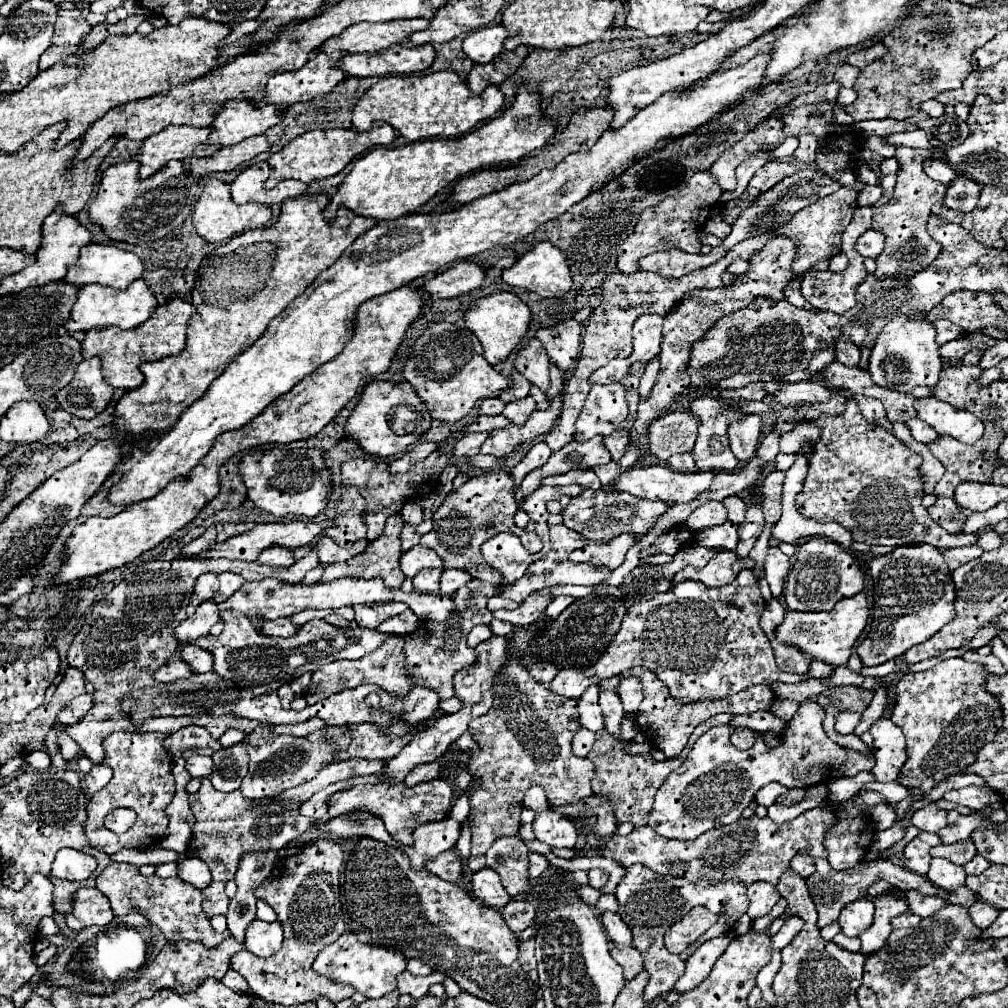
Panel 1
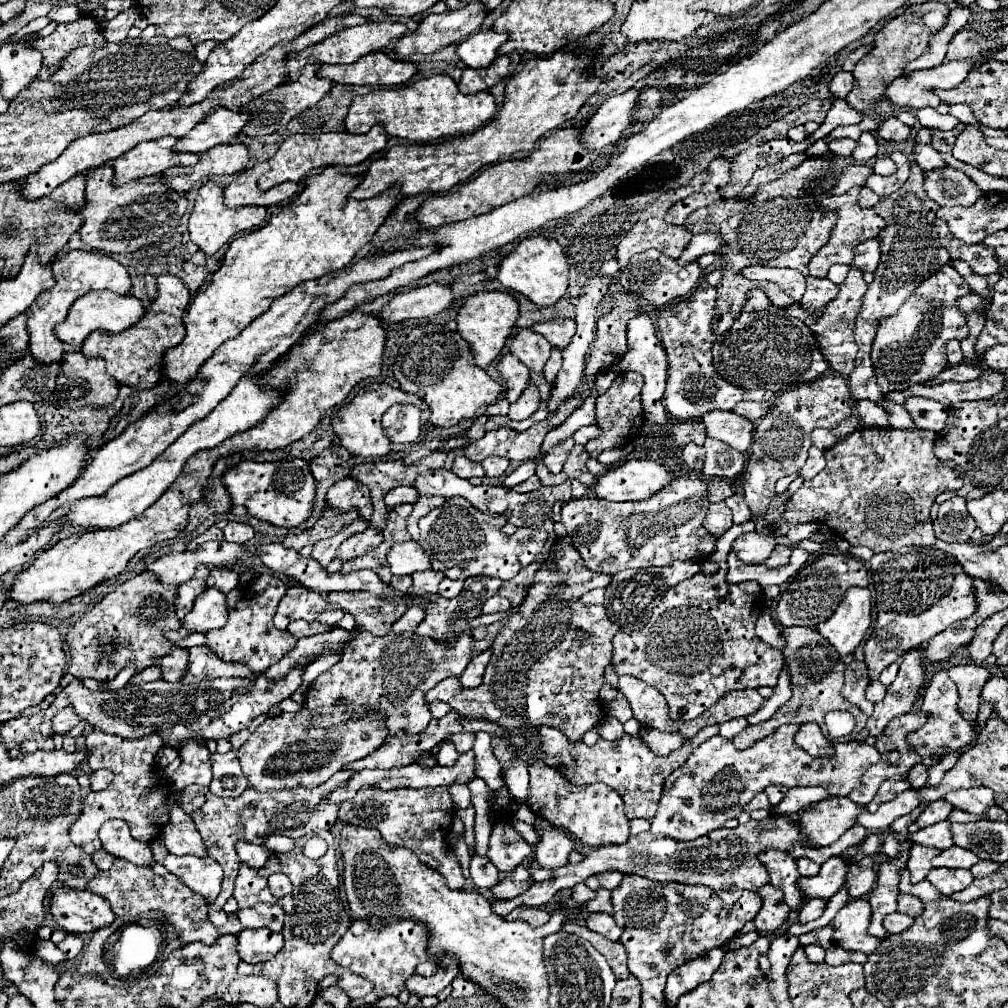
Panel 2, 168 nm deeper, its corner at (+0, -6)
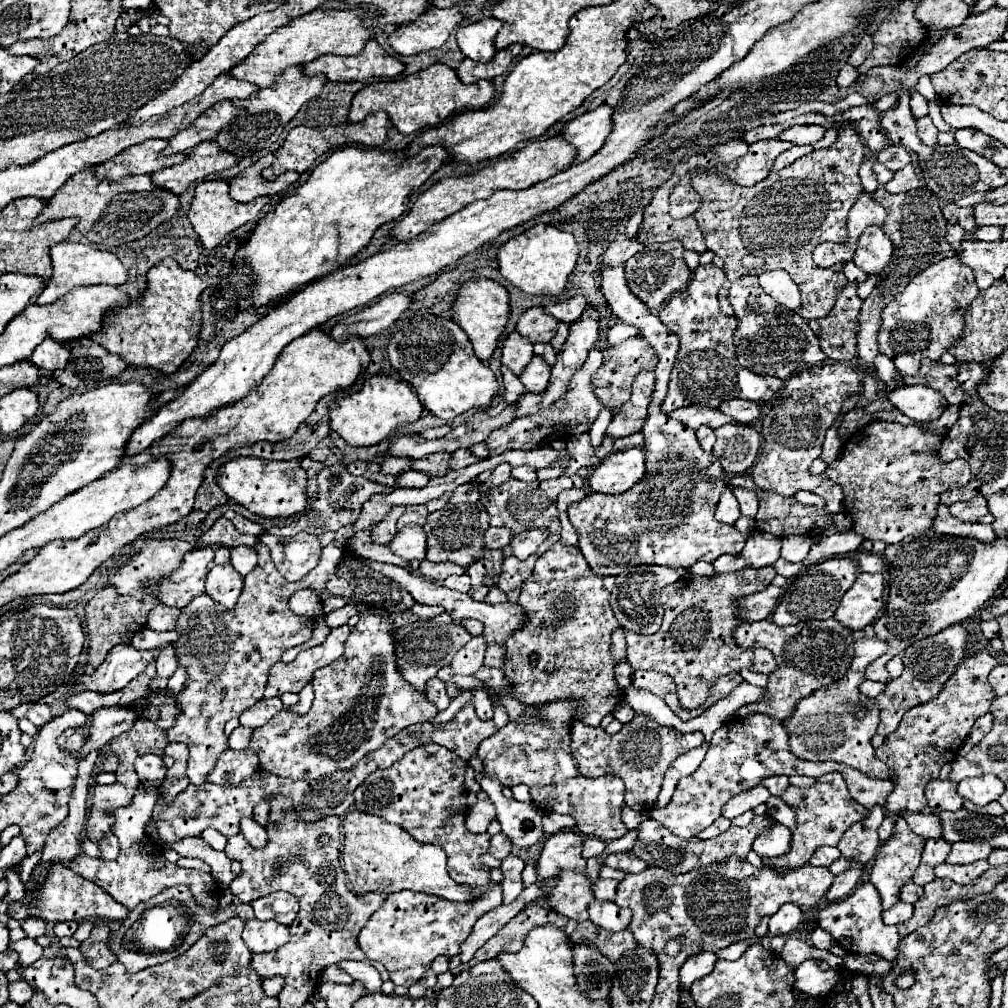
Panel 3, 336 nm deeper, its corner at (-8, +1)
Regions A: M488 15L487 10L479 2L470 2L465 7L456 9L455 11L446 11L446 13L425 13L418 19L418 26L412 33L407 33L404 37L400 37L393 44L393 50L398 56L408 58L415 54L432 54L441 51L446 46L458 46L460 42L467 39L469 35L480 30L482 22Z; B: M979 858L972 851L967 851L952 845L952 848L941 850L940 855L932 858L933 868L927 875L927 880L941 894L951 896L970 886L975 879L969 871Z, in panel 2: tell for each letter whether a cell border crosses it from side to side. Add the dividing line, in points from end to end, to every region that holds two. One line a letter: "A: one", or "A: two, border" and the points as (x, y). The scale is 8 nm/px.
A: one
B: two, border (933, 868), (964, 868), (968, 870)

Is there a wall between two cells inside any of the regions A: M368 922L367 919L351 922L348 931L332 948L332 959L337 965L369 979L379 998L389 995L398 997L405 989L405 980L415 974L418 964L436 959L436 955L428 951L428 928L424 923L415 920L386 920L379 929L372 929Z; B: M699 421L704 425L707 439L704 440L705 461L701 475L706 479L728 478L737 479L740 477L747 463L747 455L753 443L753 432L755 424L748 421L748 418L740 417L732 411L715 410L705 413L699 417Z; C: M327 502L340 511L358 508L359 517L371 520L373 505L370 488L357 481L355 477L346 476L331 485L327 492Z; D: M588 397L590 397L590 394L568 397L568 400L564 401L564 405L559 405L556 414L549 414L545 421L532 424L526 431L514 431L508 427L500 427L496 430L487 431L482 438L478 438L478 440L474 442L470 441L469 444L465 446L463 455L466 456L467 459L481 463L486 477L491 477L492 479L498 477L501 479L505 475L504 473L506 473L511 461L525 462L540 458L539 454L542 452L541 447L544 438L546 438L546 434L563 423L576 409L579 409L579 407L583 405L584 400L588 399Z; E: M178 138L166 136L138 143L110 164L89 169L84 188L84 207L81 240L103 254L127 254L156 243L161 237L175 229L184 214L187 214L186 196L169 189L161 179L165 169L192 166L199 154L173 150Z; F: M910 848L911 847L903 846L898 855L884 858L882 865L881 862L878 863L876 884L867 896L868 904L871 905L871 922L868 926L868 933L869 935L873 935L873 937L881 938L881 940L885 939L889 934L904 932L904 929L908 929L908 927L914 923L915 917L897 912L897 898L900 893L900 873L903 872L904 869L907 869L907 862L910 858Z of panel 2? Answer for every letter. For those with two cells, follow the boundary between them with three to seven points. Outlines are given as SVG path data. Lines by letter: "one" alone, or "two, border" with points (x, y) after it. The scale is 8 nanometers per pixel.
A: one
B: two, border (707, 438), (712, 437), (722, 440), (746, 455)
C: one
D: two, border (510, 461), (506, 457), (491, 454), (480, 462)
E: two, border (110, 164), (111, 182), (114, 185), (124, 184), (142, 176), (160, 176)
F: two, border (896, 912), (891, 912), (882, 920), (883, 927), (888, 934)

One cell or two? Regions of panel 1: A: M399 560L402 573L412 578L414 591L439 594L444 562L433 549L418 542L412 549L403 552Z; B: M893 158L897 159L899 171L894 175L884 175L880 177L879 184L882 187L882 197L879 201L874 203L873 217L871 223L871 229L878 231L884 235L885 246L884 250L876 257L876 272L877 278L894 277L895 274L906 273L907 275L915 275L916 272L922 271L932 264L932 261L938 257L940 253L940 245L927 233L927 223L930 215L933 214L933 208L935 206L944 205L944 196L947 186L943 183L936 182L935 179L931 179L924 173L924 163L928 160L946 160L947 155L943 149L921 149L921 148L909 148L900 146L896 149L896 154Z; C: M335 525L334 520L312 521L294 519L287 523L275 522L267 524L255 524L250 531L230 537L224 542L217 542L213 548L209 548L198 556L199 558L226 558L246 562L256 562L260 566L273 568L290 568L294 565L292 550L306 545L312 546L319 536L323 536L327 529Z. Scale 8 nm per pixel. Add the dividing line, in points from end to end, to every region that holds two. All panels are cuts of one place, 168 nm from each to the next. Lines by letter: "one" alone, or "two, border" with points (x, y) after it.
A: two, border (442, 569), (425, 567), (412, 578)
B: two, border (898, 171), (891, 197), (884, 205), (873, 208)
C: two, border (291, 550), (285, 546), (267, 546), (257, 555), (256, 561)

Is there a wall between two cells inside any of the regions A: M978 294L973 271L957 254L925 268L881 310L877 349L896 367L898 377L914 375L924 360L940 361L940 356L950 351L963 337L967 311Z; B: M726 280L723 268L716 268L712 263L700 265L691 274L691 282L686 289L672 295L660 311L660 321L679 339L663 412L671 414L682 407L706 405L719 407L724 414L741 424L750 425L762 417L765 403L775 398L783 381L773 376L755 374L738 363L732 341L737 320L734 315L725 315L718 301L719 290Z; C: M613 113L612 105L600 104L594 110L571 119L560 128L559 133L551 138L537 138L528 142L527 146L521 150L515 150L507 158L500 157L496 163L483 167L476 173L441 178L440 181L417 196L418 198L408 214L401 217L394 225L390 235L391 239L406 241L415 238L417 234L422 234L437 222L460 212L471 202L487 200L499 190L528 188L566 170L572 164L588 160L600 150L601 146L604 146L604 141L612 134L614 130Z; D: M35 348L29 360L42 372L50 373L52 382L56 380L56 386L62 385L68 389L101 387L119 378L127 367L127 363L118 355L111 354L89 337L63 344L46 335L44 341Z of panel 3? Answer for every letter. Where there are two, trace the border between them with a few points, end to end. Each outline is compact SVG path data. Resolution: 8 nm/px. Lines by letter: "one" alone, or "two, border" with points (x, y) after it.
A: one
B: two, border (765, 402), (763, 400), (755, 401), (745, 398), (733, 398), (724, 401), (718, 406)
C: two, border (560, 131), (562, 136), (575, 147), (575, 162)
D: two, border (66, 344), (65, 346), (70, 354), (69, 360), (63, 368), (55, 369), (50, 373)

